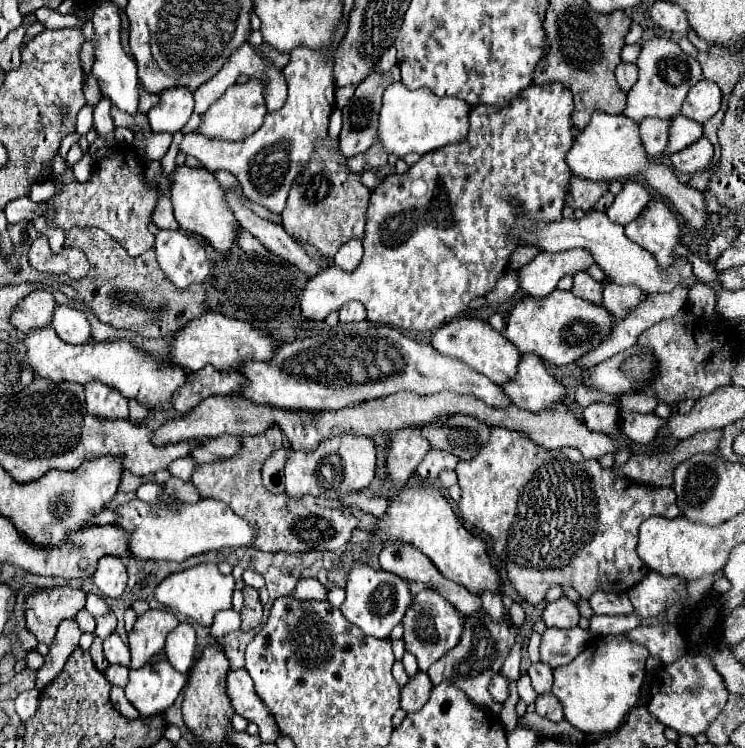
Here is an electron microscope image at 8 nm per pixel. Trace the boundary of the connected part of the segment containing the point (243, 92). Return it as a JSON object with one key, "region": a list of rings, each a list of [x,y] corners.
{"region":[[[252,77],[244,85],[228,87],[222,99],[218,99],[218,103],[214,103],[210,111],[206,111],[198,131],[210,137],[216,137],[216,139],[226,139],[226,141],[240,141],[246,135],[254,133],[262,125],[262,117],[266,115],[264,87],[266,83],[262,79],[252,79]]]}

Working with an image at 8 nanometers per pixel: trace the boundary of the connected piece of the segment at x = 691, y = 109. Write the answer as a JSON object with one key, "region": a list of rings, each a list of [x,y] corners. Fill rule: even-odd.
{"region":[[[702,79],[688,91],[680,113],[698,123],[706,123],[706,119],[710,119],[718,109],[720,109],[720,87],[708,79]]]}

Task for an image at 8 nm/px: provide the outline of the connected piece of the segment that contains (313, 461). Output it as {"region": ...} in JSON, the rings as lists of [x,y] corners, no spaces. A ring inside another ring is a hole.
{"region":[[[338,435],[326,439],[318,449],[302,453],[294,451],[286,463],[286,493],[292,499],[302,499],[306,495],[338,499],[344,493],[362,491],[374,479],[376,469],[376,447],[370,437],[364,435]]]}

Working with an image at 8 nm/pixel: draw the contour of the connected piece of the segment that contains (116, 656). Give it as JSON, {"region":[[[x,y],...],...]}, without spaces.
{"region":[[[112,633],[110,637],[104,639],[104,655],[108,663],[118,663],[118,665],[130,665],[130,653],[128,647],[122,643],[118,633]]]}

